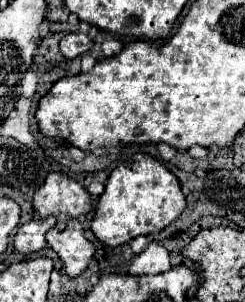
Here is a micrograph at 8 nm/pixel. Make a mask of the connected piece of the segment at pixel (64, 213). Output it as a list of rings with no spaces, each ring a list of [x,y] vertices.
[[[48,173],[44,185],[34,193],[32,203],[40,217],[54,215],[58,229],[64,229],[70,219],[84,217],[92,209],[90,193],[64,173]]]

